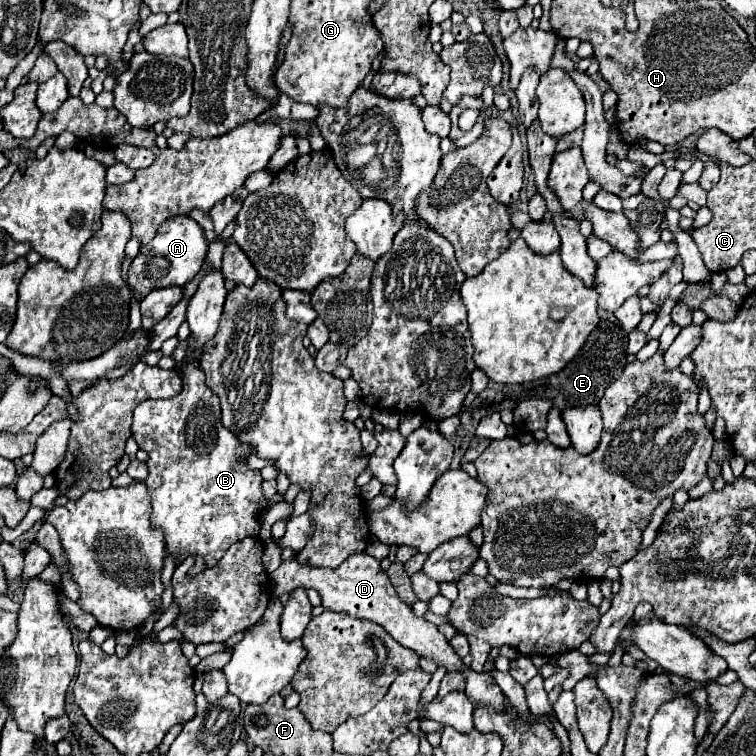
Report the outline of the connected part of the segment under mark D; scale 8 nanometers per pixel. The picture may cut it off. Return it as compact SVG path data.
M364 552L352 554L352 558L346 558L346 562L342 562L342 566L338 566L334 570L298 564L298 558L292 556L292 558L284 560L270 574L270 584L272 584L272 592L276 596L280 596L284 592L288 594L296 586L314 588L322 596L324 608L336 610L336 612L342 610L342 612L346 612L346 614L350 614L354 618L372 620L372 622L380 624L404 648L410 648L416 654L420 654L420 656L424 656L428 660L434 660L436 664L444 664L448 672L452 672L452 670L462 672L466 676L466 694L472 700L472 704L492 704L500 712L504 712L502 710L502 704L504 704L506 696L502 694L502 690L498 688L498 684L494 682L494 678L488 672L474 672L466 664L462 664L462 660L458 658L458 654L454 654L454 650L446 642L444 634L440 634L440 630L434 624L426 622L424 618L414 616L412 608L398 598L394 586L390 584L390 578L384 572L378 570L378 560L374 560L372 556L366 556Z

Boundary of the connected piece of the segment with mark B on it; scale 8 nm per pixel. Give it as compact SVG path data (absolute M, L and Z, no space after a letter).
M190 366L190 370L186 370L186 374L182 374L182 390L174 396L174 398L166 398L166 400L146 400L146 402L140 402L136 408L134 408L134 424L132 424L132 436L134 440L138 442L140 450L146 450L148 452L148 478L146 478L146 486L150 490L150 500L152 500L152 526L160 528L164 532L164 538L166 538L166 550L168 554L178 554L178 556L202 556L208 564L208 568L216 566L218 560L226 554L226 550L242 540L242 538L258 538L258 532L260 532L260 514L262 514L262 500L264 500L264 494L262 494L262 478L260 478L260 470L252 470L248 468L248 456L254 452L254 448L250 448L250 444L244 444L236 438L236 434L228 428L222 426L222 412L220 412L220 400L218 396L208 388L206 384L206 374L200 370L200 366Z

